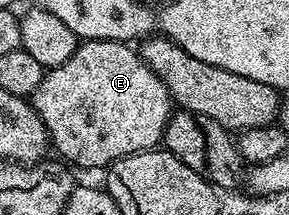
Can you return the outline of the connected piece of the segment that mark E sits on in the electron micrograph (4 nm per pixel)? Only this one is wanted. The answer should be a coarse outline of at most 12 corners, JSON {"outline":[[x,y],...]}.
{"outline":[[82,40],[32,103],[67,165],[162,144],[170,91],[121,40]]}

